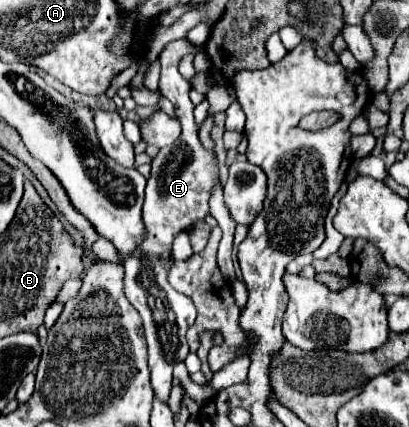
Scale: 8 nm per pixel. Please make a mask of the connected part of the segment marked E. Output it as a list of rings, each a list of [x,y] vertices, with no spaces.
[[[178,39],[170,41],[158,57],[162,65],[160,93],[176,105],[176,115],[182,123],[182,135],[176,143],[164,147],[152,161],[152,175],[146,183],[146,201],[142,215],[144,225],[148,229],[148,237],[134,255],[124,259],[124,295],[142,317],[144,339],[148,343],[148,367],[152,373],[152,387],[154,395],[162,401],[168,401],[172,387],[172,369],[176,361],[184,361],[188,355],[186,331],[196,319],[196,307],[192,299],[174,291],[166,281],[172,241],[178,231],[188,231],[198,219],[204,219],[210,213],[210,189],[218,181],[218,165],[214,151],[202,149],[198,141],[198,129],[194,125],[192,115],[194,105],[188,97],[190,85],[178,71],[178,63],[182,61],[182,57],[186,57],[186,53],[196,53],[196,47],[188,39]]]

